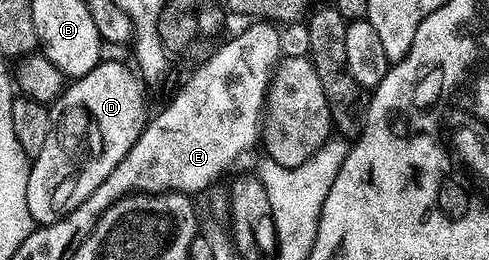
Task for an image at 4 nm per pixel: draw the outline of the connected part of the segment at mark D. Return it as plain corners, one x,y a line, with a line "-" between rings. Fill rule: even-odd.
103,59
96,67
92,67
92,71
88,71
88,75
73,78
63,88
61,97
49,106
52,131
48,131
48,140
40,155
32,158
26,192
28,211
38,225
51,225
76,211
76,207
80,207
80,203
84,203
84,199
88,199
88,195
92,195
92,191
96,191
96,187
100,187
108,175
112,175
116,163
128,155
132,143
136,143
146,128
148,112
146,93
142,90
143,78
131,69
118,61

